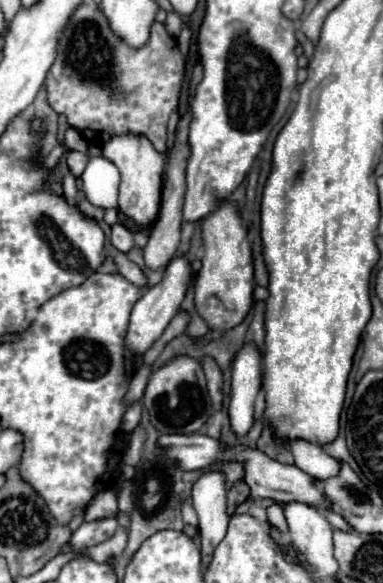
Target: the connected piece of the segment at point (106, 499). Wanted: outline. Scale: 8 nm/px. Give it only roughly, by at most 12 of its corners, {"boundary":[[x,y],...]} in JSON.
{"boundary":[[100,492],[86,508],[84,522],[118,516],[116,494]]}

